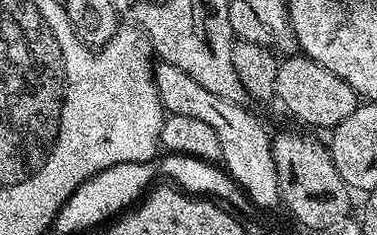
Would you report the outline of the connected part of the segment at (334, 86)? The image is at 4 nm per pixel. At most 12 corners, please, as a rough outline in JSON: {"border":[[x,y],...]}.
{"border":[[303,54],[278,68],[276,98],[330,130],[360,105],[344,80]]}

